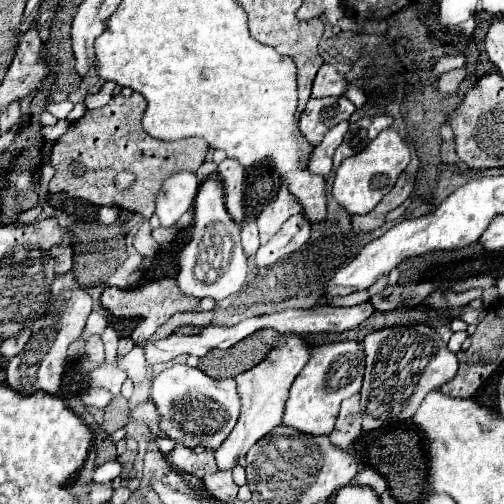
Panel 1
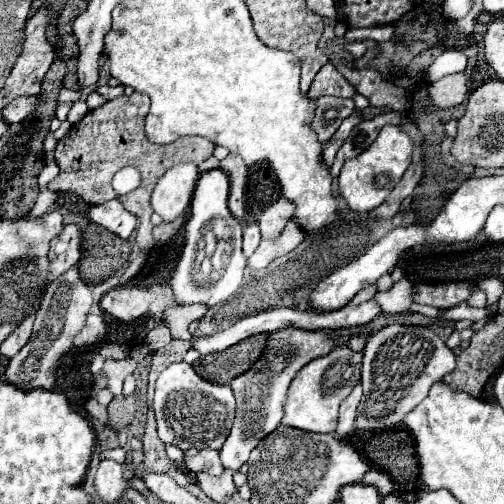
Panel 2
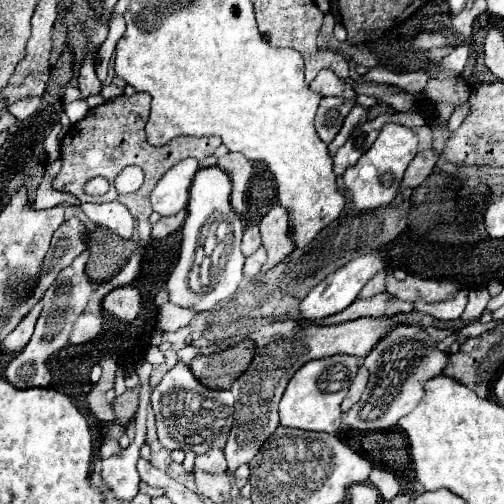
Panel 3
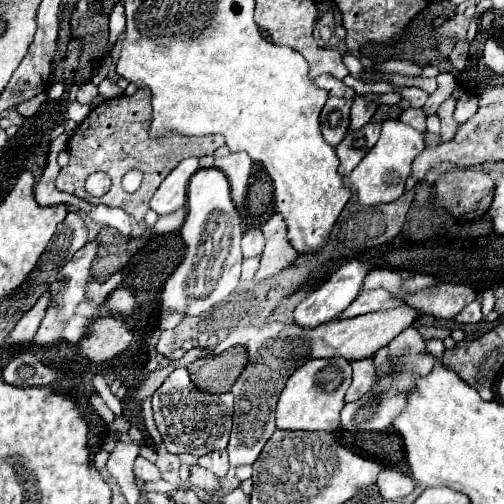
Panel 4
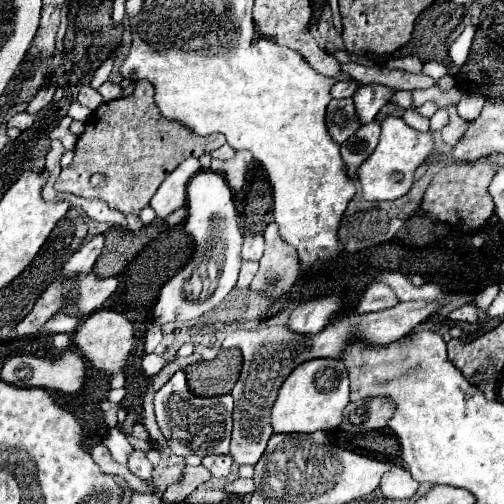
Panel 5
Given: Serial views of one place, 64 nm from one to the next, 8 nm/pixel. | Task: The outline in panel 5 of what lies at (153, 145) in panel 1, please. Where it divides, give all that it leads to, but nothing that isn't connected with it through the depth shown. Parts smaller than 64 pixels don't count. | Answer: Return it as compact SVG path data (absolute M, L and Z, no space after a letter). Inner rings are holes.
M138 80L134 92L126 98L106 102L92 114L84 134L76 142L76 156L70 166L62 168L54 188L82 198L102 198L110 208L122 214L138 214L154 196L162 180L188 156L202 156L226 142L222 134L198 136L184 124L160 116L154 102L154 86L148 80ZM102 174L106 182L100 188L90 188L90 176Z

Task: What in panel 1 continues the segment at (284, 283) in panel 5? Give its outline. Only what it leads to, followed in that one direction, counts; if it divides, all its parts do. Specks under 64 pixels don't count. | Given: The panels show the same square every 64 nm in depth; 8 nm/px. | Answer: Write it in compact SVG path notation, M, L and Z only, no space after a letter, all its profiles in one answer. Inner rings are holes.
M282 186L282 190L276 196L276 200L272 200L258 216L258 228L260 228L262 244L268 238L272 238L290 216L300 214L300 212L302 212L300 202L286 190L286 186Z

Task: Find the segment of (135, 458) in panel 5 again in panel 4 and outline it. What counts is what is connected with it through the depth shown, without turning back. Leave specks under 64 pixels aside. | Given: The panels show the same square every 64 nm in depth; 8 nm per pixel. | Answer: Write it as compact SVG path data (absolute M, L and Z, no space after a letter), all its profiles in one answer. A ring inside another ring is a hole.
M138 456L136 462L134 462L134 474L136 474L136 478L140 478L144 482L156 482L156 480L160 480L158 468L152 462L148 462L146 458L142 458L142 456Z

